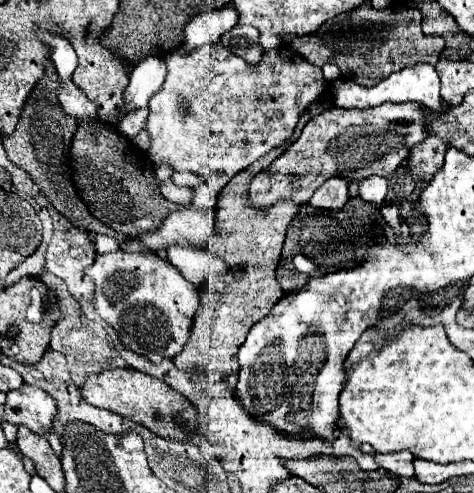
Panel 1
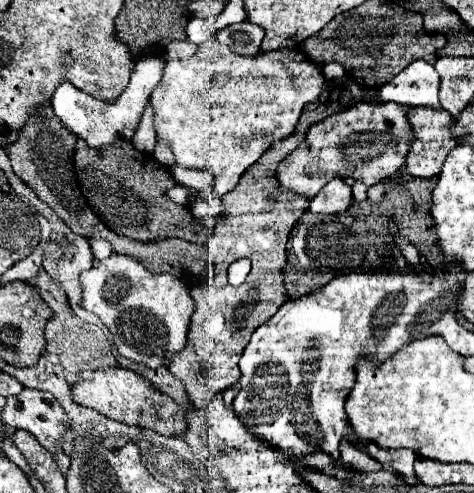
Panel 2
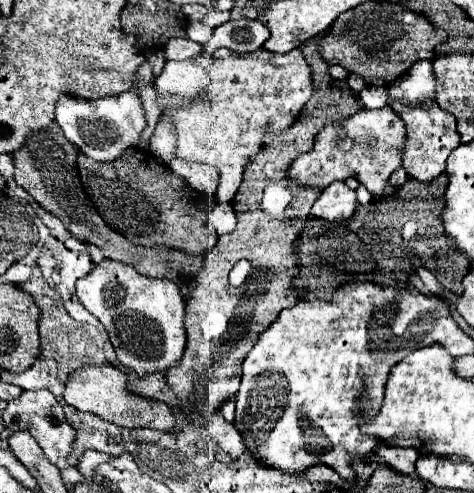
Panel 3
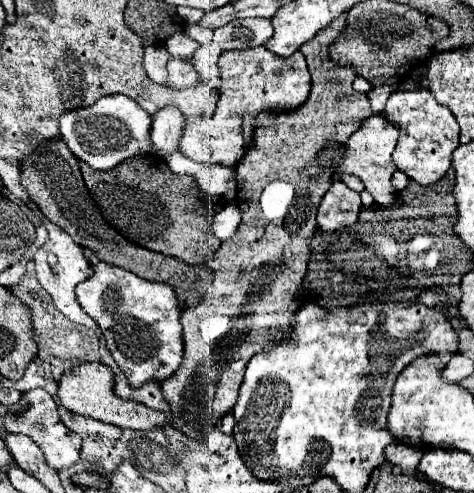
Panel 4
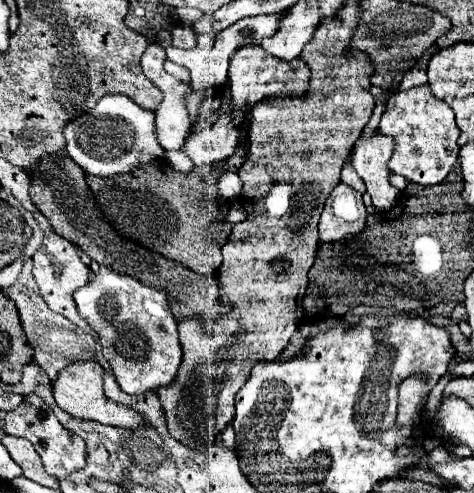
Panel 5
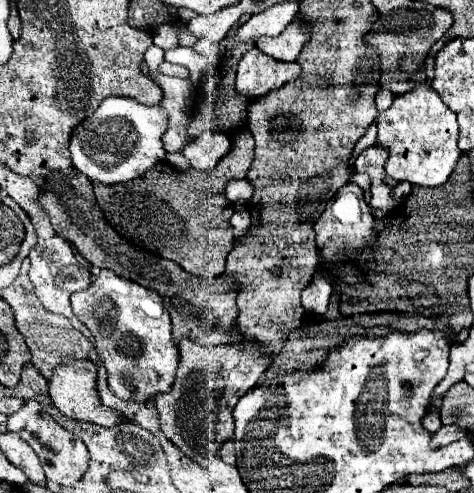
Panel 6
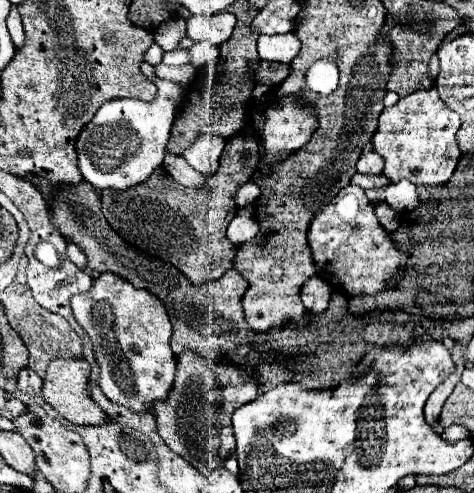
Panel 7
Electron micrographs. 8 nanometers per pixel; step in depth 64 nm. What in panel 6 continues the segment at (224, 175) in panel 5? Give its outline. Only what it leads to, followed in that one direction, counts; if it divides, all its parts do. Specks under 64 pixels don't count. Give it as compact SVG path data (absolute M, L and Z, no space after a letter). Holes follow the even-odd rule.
M230 180L224 188L224 194L234 204L244 204L252 196L252 186L246 180Z

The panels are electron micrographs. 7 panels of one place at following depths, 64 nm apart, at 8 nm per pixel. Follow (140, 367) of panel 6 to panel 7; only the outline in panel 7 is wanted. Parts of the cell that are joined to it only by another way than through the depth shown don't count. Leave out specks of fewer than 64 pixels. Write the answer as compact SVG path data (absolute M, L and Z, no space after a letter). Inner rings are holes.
M112 272L100 274L88 292L72 296L70 302L74 318L94 342L104 394L136 412L150 410L156 400L164 400L176 372L176 356L170 350L172 326L164 304L152 292L134 288Z

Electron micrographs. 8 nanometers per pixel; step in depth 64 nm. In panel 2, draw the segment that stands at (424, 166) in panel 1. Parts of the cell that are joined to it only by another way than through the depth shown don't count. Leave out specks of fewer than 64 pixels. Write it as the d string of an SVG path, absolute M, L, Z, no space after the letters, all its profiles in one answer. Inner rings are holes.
M416 106L410 110L408 118L416 130L416 140L406 156L406 172L418 178L432 178L440 174L448 152L456 146L456 140L448 130L452 114Z

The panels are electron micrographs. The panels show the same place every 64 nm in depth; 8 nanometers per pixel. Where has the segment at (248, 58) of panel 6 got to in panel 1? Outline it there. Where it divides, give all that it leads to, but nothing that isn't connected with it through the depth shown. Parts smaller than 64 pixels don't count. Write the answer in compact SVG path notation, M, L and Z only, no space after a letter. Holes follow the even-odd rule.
M212 44L212 46L206 46L206 48L200 48L196 50L194 54L190 56L182 56L182 54L170 54L166 58L166 64L168 64L168 76L166 76L166 82L164 82L164 88L150 100L148 104L148 110L150 110L150 116L148 116L148 124L146 124L146 130L150 134L150 148L148 148L148 156L150 160L158 166L158 164L168 164L172 170L176 172L192 172L200 178L206 180L206 184L214 190L214 192L220 192L234 174L238 174L240 170L248 168L254 160L258 160L260 156L268 154L272 148L280 148L280 146L286 146L288 140L292 140L292 134L294 134L294 128L298 124L298 118L300 114L304 112L304 108L308 108L328 86L326 78L322 76L322 70L316 68L314 64L308 64L302 56L296 56L296 52L292 52L290 48L274 48L274 50L268 50L264 54L264 60L260 60L260 64L254 64L254 66L248 66L244 60L240 60L238 56L232 56L232 52L228 52L222 44Z

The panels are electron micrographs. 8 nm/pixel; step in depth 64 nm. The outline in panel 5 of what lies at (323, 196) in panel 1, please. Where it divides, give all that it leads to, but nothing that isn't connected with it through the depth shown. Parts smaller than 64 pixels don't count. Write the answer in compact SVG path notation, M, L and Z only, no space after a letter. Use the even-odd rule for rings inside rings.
M338 184L326 198L320 214L320 240L334 242L358 234L366 224L366 214L362 194L346 184Z

